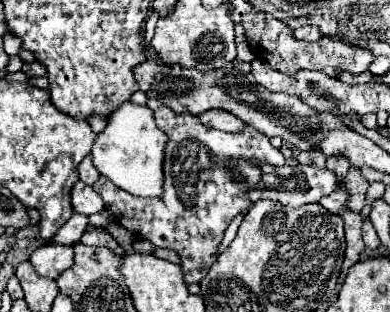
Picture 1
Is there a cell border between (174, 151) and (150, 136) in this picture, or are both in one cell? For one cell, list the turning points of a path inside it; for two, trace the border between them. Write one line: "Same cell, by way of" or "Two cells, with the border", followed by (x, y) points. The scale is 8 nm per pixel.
Two cells, with the border (102, 177), (109, 178), (115, 186), (137, 196), (159, 197), (163, 194), (164, 149), (168, 138), (162, 130), (159, 130), (153, 111), (147, 105)

